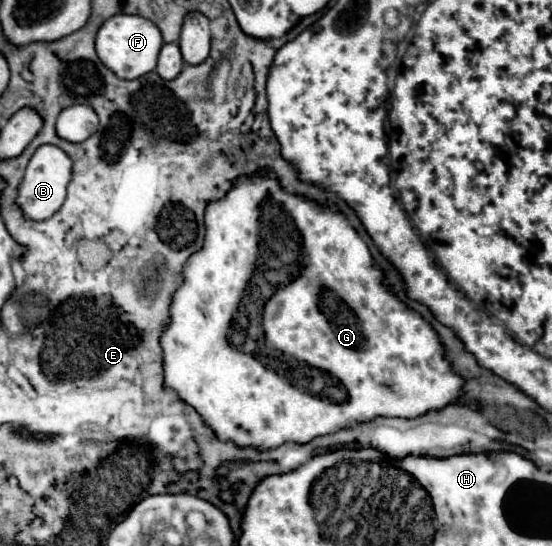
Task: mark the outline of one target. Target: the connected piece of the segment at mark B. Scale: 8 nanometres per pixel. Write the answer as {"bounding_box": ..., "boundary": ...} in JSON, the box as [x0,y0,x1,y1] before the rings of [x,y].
{"bounding_box":[16,145,72,221],"boundary":[[[42,145],[40,149],[36,149],[36,153],[32,155],[24,171],[24,177],[18,185],[18,195],[16,195],[16,205],[20,207],[24,219],[44,221],[52,217],[64,203],[66,187],[70,179],[72,179],[72,159],[62,149],[56,149],[54,145]]]}

